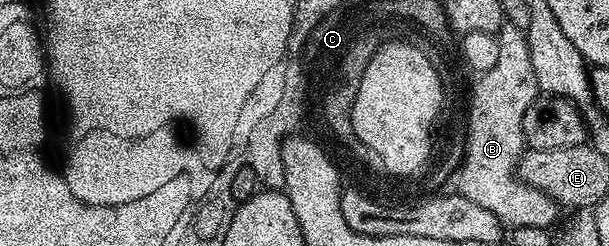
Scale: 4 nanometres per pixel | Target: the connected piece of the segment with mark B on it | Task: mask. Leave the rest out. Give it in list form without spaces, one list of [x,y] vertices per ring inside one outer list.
[[[505,22],[496,36],[498,42],[498,58],[490,70],[479,73],[476,85],[472,88],[472,101],[468,104],[468,145],[464,148],[464,161],[456,172],[455,191],[461,196],[470,198],[470,202],[478,202],[485,210],[490,210],[494,218],[504,223],[505,229],[518,226],[538,226],[551,229],[557,223],[558,205],[542,190],[530,186],[518,175],[520,158],[526,151],[522,118],[531,104],[538,99],[538,89],[534,78],[534,66],[530,64],[530,50],[525,29]]]

